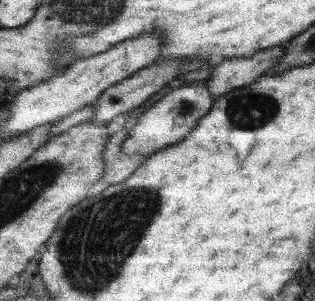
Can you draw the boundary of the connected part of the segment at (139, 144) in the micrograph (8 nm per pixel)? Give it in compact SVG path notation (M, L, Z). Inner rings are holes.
M205 82L185 84L167 93L154 106L140 115L137 125L130 129L131 132L125 138L125 143L121 144L121 153L125 155L143 153L143 155L151 156L165 147L171 147L183 141L185 135L197 128L202 117L208 115L214 103L216 103L216 98L209 93Z

